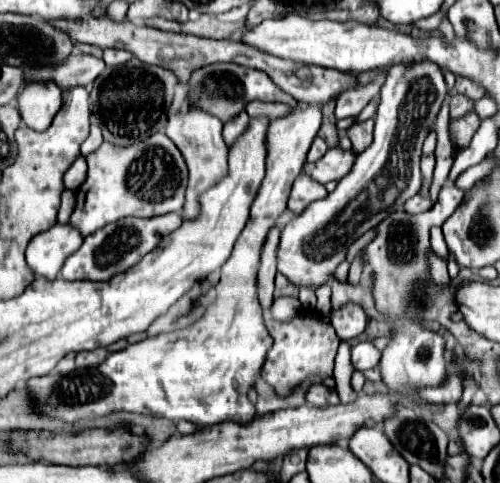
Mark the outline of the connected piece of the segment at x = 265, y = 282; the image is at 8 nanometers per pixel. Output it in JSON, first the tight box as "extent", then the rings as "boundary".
{"extent":[259,225,279,311],"boundary":[[[275,225],[261,251],[261,265],[259,265],[259,301],[261,307],[267,311],[273,303],[273,279],[275,279],[275,251],[279,243],[279,227]]]}

